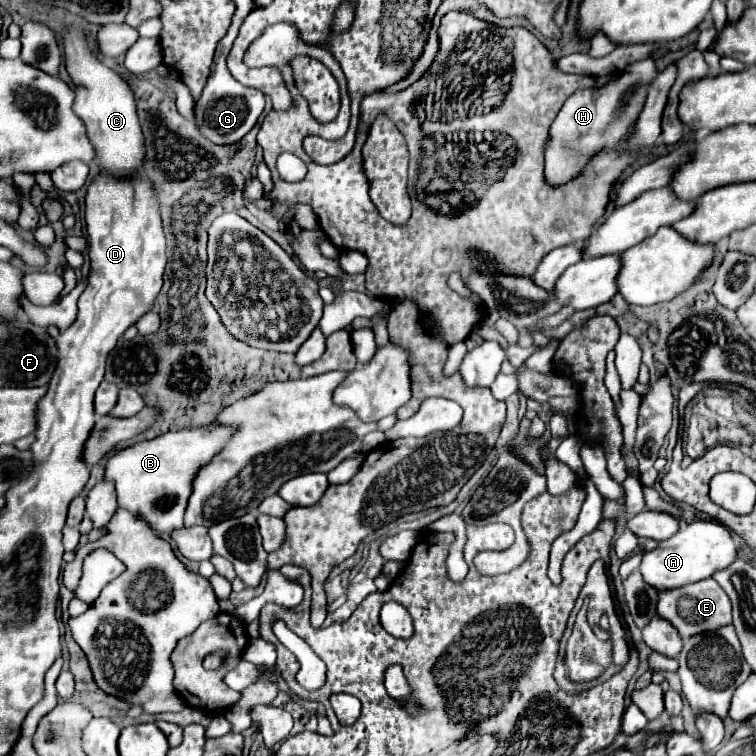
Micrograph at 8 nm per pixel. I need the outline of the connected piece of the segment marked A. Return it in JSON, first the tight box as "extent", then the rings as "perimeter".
{"extent":[639,520,737,590],"perimeter":[[[695,520],[691,524],[681,526],[673,538],[663,540],[655,550],[647,552],[643,556],[639,572],[643,574],[643,580],[655,586],[657,590],[679,588],[691,582],[711,578],[717,570],[729,568],[735,558],[737,546],[725,524],[717,520]]]}

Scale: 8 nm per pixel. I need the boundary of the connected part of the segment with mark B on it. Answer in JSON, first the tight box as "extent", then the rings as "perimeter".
{"extent":[105,424,237,534],"perimeter":[[[205,424],[197,428],[183,428],[177,432],[161,434],[153,440],[137,442],[107,460],[105,480],[113,480],[117,488],[119,506],[135,512],[143,518],[157,534],[171,534],[183,528],[183,514],[191,494],[193,478],[201,466],[207,466],[215,458],[229,438],[237,432],[235,426]]]}

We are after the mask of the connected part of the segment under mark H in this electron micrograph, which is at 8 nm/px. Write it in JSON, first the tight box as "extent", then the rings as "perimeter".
{"extent":[545,58,657,186],"perimeter":[[[645,58],[629,64],[627,70],[621,74],[621,78],[615,82],[609,82],[601,88],[587,88],[573,92],[551,126],[551,142],[545,148],[547,182],[553,186],[567,184],[585,168],[585,164],[591,160],[593,154],[613,148],[615,142],[623,134],[627,134],[629,124],[635,122],[635,118],[639,118],[647,86],[649,82],[653,82],[655,76],[657,76],[655,62],[651,58]]]}

